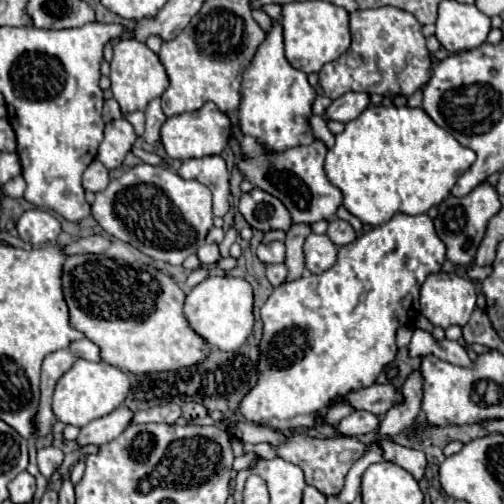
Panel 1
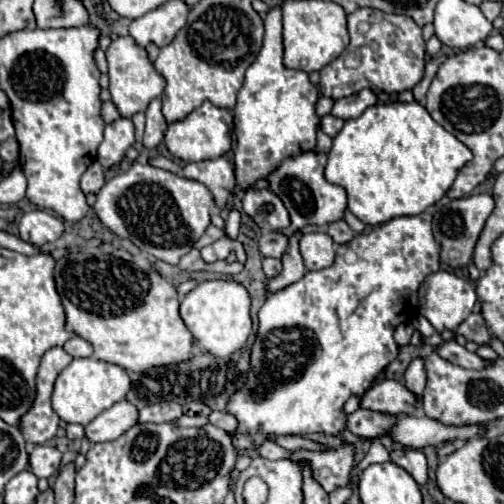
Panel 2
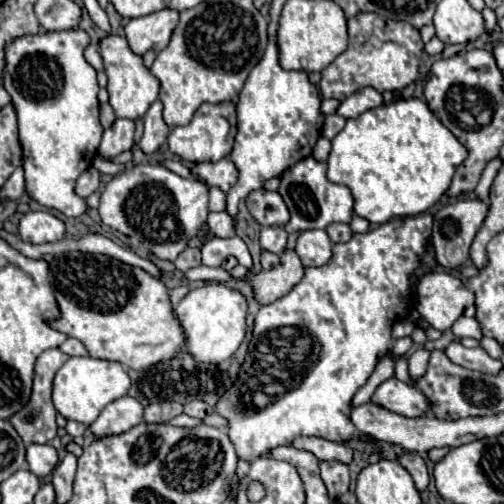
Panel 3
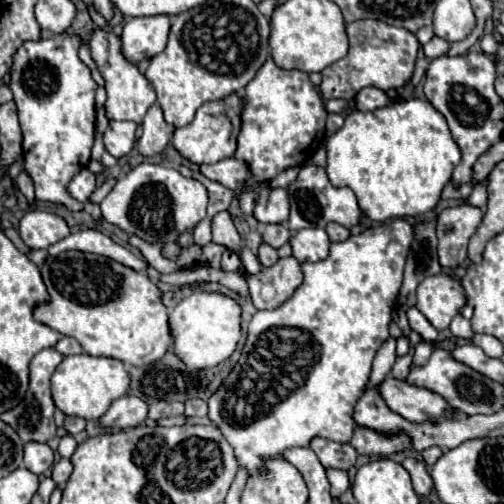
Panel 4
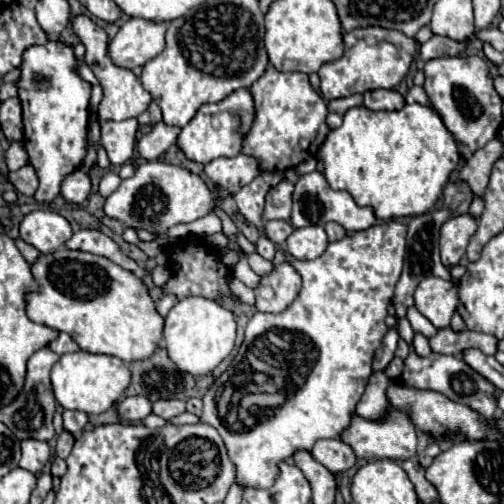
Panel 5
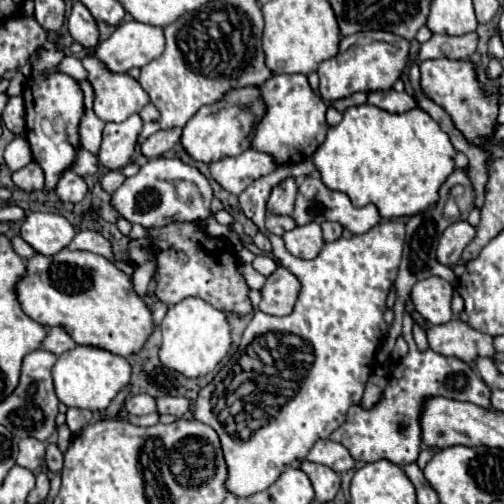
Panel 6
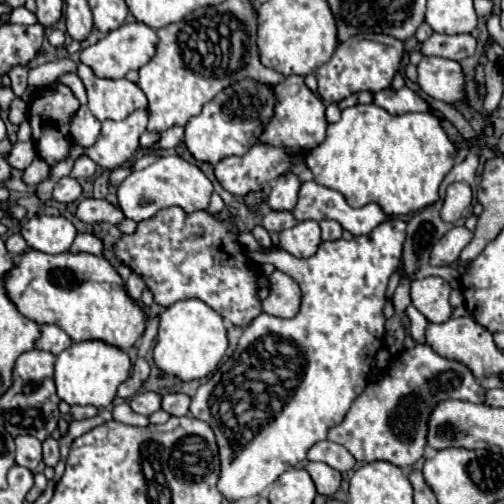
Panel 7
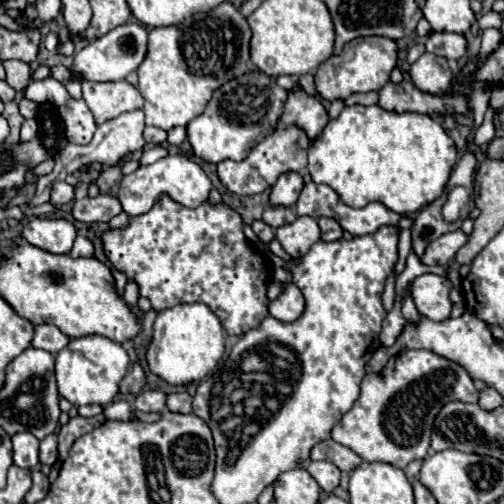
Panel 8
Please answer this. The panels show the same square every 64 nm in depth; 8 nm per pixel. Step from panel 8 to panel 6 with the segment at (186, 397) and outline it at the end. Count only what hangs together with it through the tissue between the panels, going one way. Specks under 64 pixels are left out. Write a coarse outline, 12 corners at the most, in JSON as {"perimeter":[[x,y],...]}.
{"perimeter":[[184,396],[158,398],[158,414],[180,418],[188,412]]}

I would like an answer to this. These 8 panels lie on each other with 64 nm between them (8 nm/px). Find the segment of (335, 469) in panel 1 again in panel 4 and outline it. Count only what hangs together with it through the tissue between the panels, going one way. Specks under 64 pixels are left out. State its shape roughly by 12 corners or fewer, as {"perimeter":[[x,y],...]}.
{"perimeter":[[326,470],[332,484],[332,496],[338,498],[348,490],[344,470]]}

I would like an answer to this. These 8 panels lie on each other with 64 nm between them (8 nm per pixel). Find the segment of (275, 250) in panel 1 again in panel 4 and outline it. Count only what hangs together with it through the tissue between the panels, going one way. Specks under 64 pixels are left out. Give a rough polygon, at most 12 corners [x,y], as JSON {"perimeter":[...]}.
{"perimeter":[[266,224],[262,240],[280,248],[290,240],[292,232],[286,224]]}

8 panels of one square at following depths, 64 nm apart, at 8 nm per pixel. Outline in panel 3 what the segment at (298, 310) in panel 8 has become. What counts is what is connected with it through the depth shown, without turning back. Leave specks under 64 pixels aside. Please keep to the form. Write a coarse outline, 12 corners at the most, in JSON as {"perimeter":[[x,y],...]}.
{"perimeter":[[296,252],[280,256],[280,266],[250,278],[242,266],[232,276],[252,282],[256,302],[272,304],[302,280]]}

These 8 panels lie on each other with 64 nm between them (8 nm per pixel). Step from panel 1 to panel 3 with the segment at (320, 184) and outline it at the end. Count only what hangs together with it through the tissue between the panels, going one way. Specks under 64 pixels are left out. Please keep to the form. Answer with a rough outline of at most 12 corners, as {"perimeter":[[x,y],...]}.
{"perimeter":[[312,156],[282,174],[288,234],[350,224],[350,188]]}

